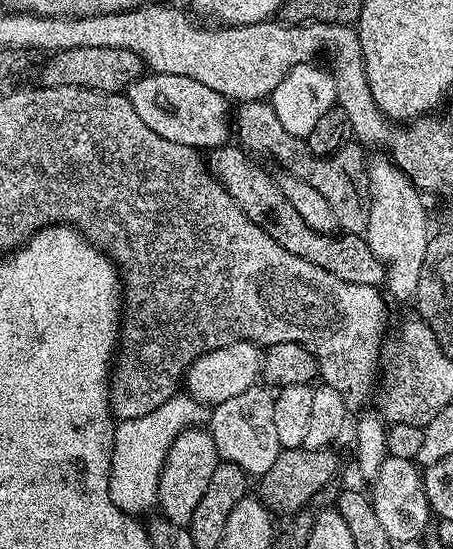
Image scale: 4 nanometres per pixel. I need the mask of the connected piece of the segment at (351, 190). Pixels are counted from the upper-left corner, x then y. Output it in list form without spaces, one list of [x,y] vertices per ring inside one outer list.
[[[267,99],[242,102],[233,113],[233,133],[236,138],[239,136],[238,144],[248,154],[264,153],[280,165],[280,170],[289,172],[297,179],[309,183],[309,187],[314,187],[323,196],[325,203],[329,203],[333,215],[337,215],[340,230],[351,235],[359,235],[366,230],[371,210],[371,192],[367,174],[368,158],[363,157],[365,149],[362,144],[348,143],[329,157],[318,157],[304,138],[289,135],[289,131],[281,127],[270,100]]]

